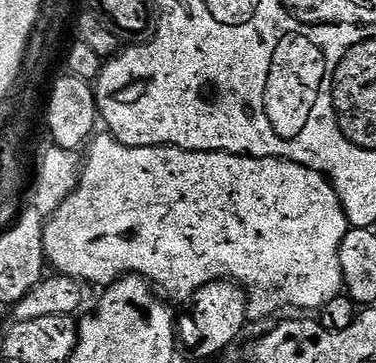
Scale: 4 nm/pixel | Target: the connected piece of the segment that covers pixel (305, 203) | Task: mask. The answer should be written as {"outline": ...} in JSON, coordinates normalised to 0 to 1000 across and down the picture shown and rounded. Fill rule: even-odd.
{"outline":[[[290,366],[253,369],[237,386],[226,416],[229,438],[223,427],[205,515],[120,606],[114,697],[120,722],[152,755],[178,758],[181,766],[231,785],[247,780],[290,785],[330,758],[375,758],[412,793],[434,791],[452,813],[495,818],[513,815],[519,802],[556,780],[620,774],[654,807],[654,876],[665,884],[707,879],[715,868],[755,854],[758,846],[806,846],[814,854],[806,860],[835,862],[886,821],[912,810],[904,675],[920,650],[926,617],[894,521],[848,471],[832,471],[809,455],[787,455],[763,438],[673,438],[668,427],[612,427],[604,416],[492,416],[476,405],[343,405],[314,391]]]}

